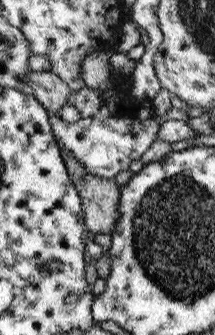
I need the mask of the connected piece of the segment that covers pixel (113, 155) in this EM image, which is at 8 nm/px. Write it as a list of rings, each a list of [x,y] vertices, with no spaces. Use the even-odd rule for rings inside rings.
[[[84,87],[82,90],[73,91],[69,98],[70,104],[80,111],[80,119],[69,123],[61,119],[56,112],[50,112],[51,128],[56,139],[63,142],[64,148],[75,155],[86,169],[97,177],[113,180],[118,172],[128,170],[128,166],[138,160],[156,140],[156,132],[161,128],[158,122],[152,120],[152,130],[148,128],[148,118],[138,118],[136,114],[110,114],[110,110],[100,110],[100,102],[106,106],[106,98],[110,98],[112,92],[94,92],[94,89]],[[134,126],[140,130],[134,132]]]

